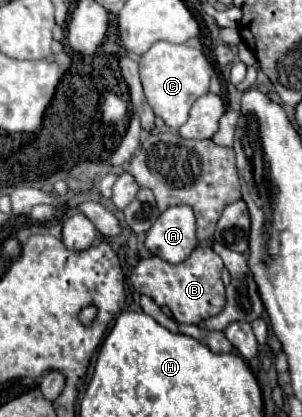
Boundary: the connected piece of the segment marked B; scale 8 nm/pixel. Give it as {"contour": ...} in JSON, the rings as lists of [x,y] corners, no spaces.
{"contour":[[[197,246],[181,264],[167,264],[159,256],[139,260],[131,274],[131,284],[139,294],[153,298],[157,304],[169,306],[183,324],[199,324],[209,316],[217,316],[225,306],[225,285],[221,280],[223,260],[209,246]]]}

